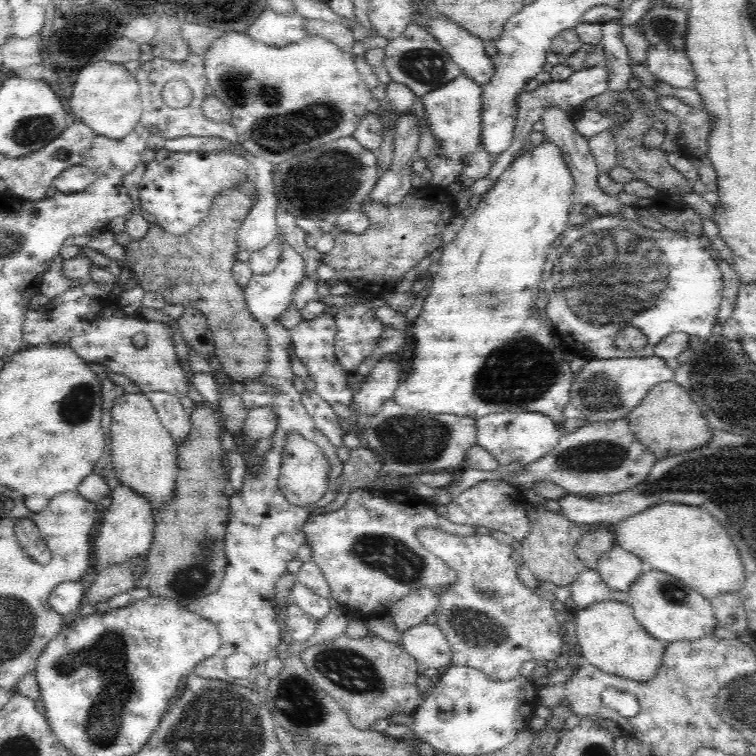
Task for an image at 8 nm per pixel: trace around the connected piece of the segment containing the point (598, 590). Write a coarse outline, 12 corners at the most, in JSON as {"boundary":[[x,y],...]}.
{"boundary":[[586,568],[569,584],[579,610],[610,598],[597,569]]}

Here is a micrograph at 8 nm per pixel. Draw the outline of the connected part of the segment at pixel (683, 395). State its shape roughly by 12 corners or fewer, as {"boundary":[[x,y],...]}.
{"boundary":[[674,381],[653,386],[627,414],[634,438],[657,459],[713,437]]}

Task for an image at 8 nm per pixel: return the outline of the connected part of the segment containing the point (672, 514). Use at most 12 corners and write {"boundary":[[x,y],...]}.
{"boundary":[[660,504],[615,543],[712,600],[740,594],[736,544],[702,507]]}

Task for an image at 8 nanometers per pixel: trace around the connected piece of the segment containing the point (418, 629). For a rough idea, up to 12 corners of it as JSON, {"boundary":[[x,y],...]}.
{"boundary":[[421,623],[400,636],[400,646],[421,669],[450,665],[444,633]]}

